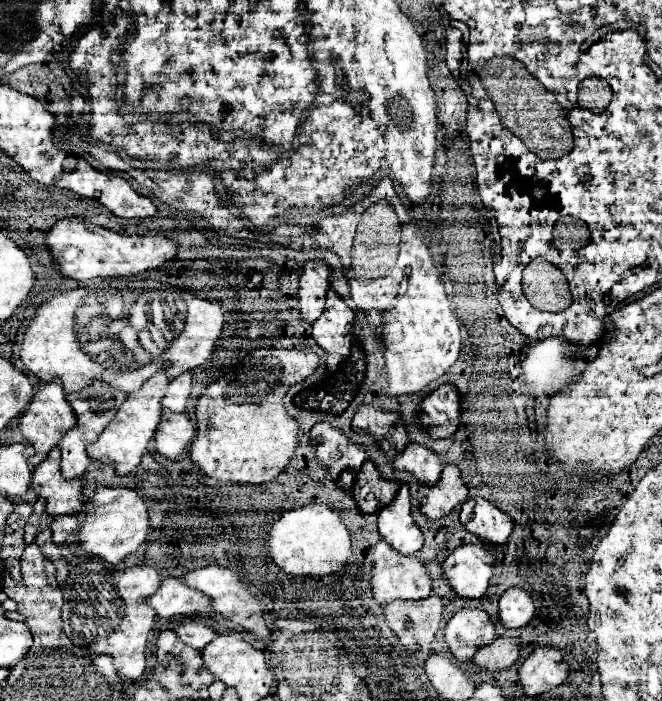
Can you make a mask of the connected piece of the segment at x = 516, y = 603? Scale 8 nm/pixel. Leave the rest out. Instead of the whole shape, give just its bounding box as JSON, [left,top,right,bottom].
[498,588,534,628]

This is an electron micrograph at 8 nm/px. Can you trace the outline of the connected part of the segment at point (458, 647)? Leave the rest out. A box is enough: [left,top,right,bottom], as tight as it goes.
[444,608,496,662]

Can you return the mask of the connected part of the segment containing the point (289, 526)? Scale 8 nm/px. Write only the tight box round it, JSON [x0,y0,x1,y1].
[266,504,350,578]

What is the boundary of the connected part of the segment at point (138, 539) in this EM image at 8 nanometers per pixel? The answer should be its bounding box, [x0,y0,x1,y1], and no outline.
[76,488,148,564]

